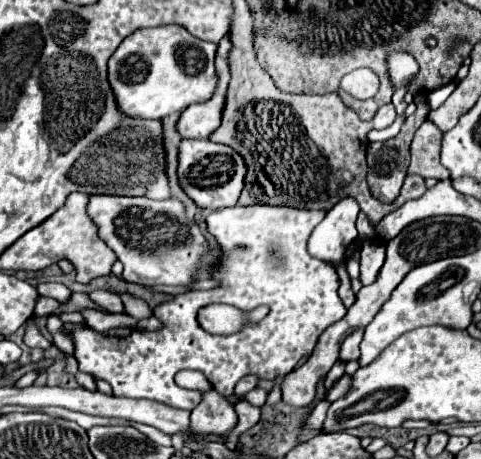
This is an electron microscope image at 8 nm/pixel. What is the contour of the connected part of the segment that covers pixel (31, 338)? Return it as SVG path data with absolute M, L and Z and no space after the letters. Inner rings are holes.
M31 318L29 322L27 322L27 326L25 326L25 336L23 336L23 342L29 346L29 348L49 348L51 344L49 344L49 340L47 338L43 338L43 334L39 332L39 328L37 328L37 324L35 324L35 318Z

